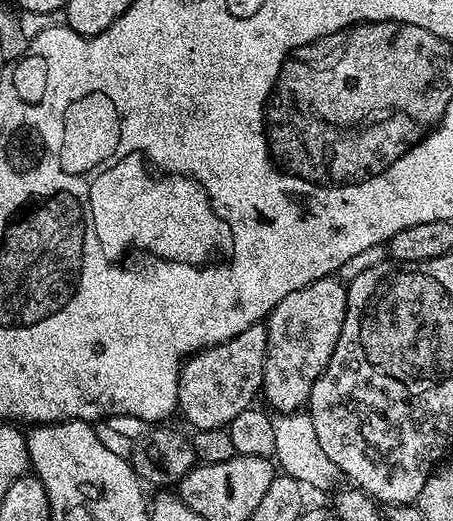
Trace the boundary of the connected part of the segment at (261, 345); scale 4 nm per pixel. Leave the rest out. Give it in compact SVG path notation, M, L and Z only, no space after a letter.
M264 324L247 327L239 335L227 339L218 345L211 345L192 357L185 358L181 366L181 374L177 377L177 407L180 416L185 416L198 429L223 429L229 426L231 419L239 415L239 411L250 408L253 401L258 400L263 389L263 375L265 374L265 356L267 355L267 335Z

